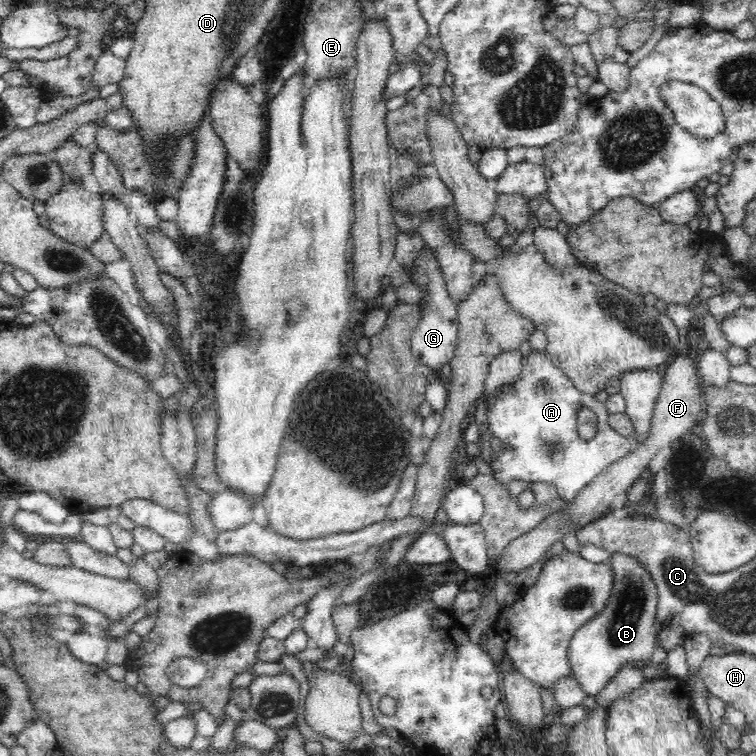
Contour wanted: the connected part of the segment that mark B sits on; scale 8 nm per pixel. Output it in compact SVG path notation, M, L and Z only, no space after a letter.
M612 552L608 560L615 574L615 586L607 607L574 633L568 647L573 678L588 696L596 696L621 666L653 666L651 658L657 635L654 625L659 601L658 588L653 584L650 573L636 559L630 559L621 552Z

